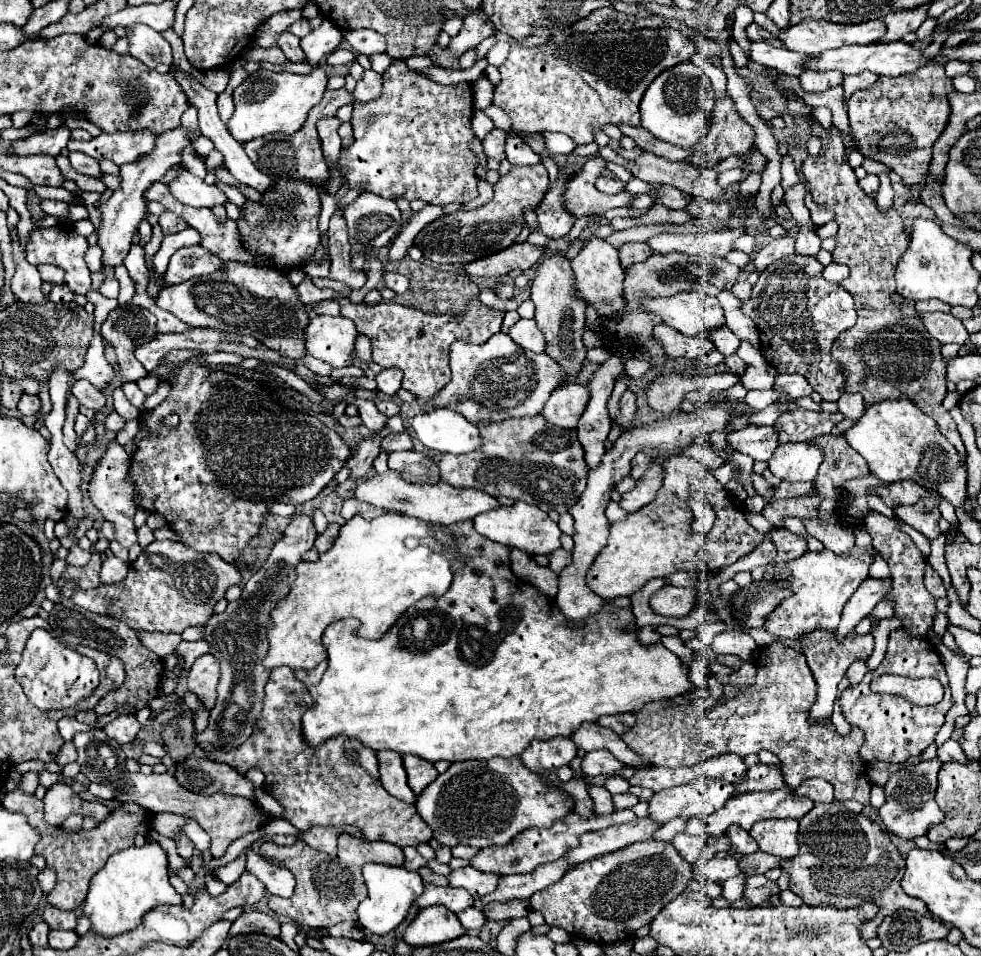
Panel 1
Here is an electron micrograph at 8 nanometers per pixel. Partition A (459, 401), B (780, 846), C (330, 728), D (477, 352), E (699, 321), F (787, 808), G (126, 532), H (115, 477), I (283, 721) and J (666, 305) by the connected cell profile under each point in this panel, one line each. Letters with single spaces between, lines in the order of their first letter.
A D
B
C
E J
F
G H
I

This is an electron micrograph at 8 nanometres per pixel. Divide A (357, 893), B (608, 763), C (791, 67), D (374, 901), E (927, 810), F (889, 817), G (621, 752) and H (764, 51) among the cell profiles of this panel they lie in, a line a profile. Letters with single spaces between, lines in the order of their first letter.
A
B
C H
D
E F
G

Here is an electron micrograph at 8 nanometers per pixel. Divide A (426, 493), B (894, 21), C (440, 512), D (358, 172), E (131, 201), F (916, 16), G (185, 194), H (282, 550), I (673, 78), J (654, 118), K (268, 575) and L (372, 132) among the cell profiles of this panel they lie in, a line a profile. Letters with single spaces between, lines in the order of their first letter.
A C
B F
D L
E
G
H K
I J

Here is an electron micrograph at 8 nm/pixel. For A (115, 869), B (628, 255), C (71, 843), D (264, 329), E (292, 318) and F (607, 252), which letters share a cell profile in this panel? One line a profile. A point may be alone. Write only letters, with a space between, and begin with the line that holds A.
A
B
C
D E
F

